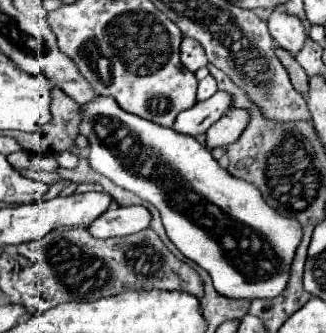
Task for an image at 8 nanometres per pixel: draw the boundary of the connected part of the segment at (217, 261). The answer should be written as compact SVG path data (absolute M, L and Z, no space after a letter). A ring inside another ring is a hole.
M97 95L93 101L81 105L81 135L89 139L91 169L155 205L161 213L167 237L187 259L195 261L211 275L213 285L221 295L231 299L271 299L285 289L295 249L303 237L301 225L295 219L283 217L273 207L269 207L255 185L241 181L221 169L205 145L201 145L195 137L125 113L121 107L117 107L113 97L103 95ZM149 159L157 159L157 163L149 167Z

